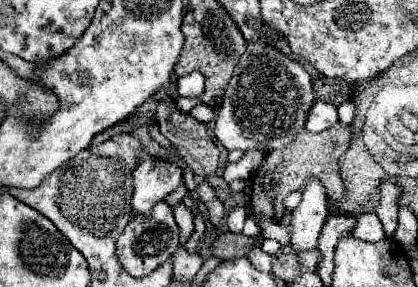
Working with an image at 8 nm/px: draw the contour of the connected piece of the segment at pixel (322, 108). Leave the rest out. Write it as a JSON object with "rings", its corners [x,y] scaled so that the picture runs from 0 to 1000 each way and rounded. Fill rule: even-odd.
{"rings":[[[758,348],[739,390],[734,453],[739,460],[773,460],[801,432],[806,432],[806,369],[782,362],[773,348]]]}

